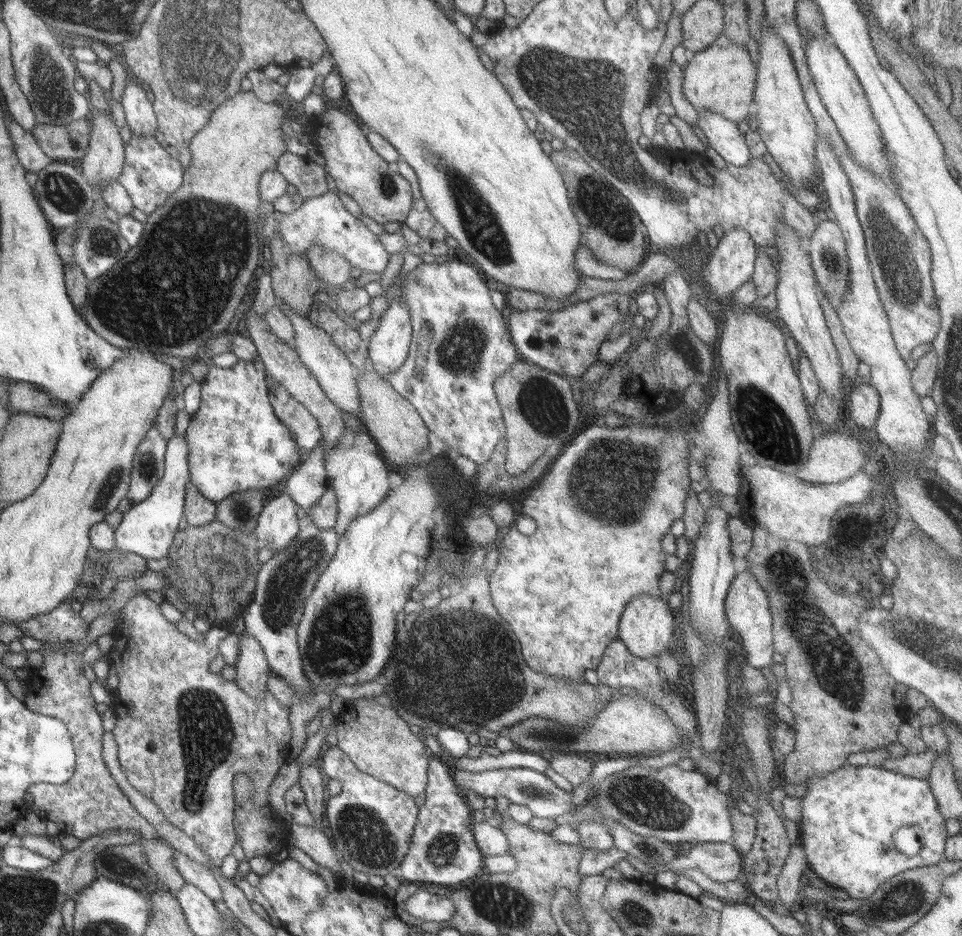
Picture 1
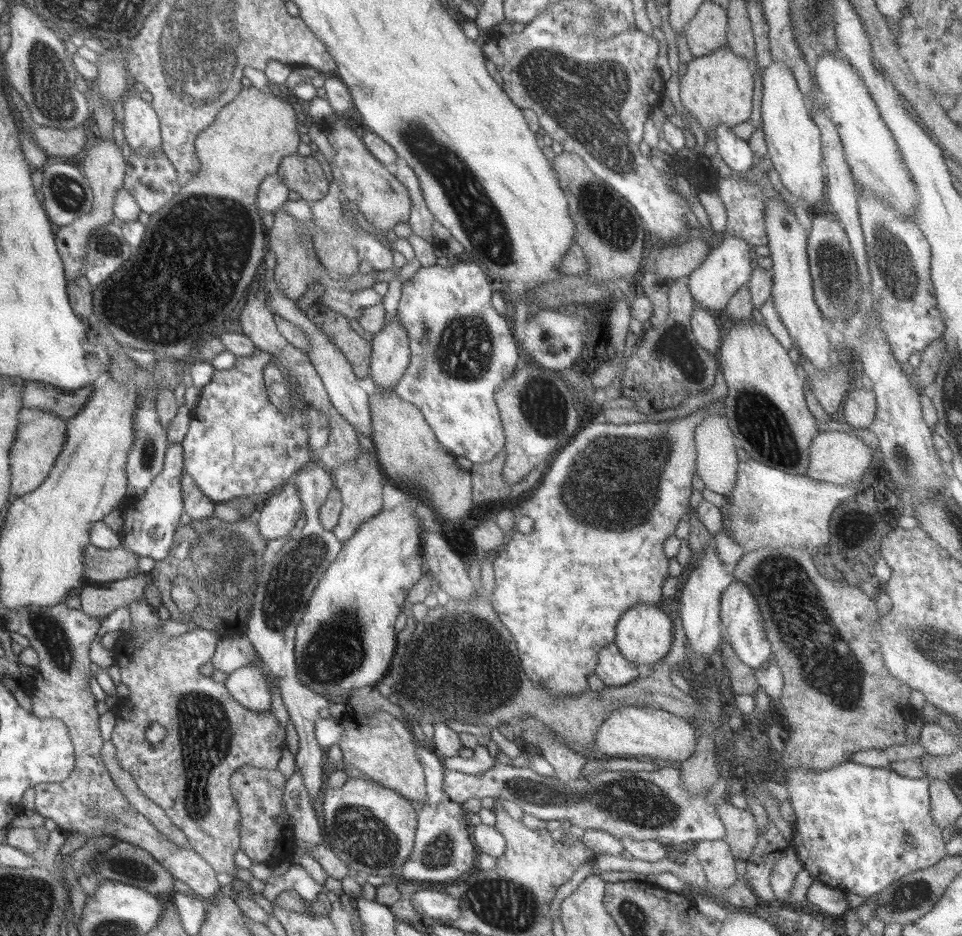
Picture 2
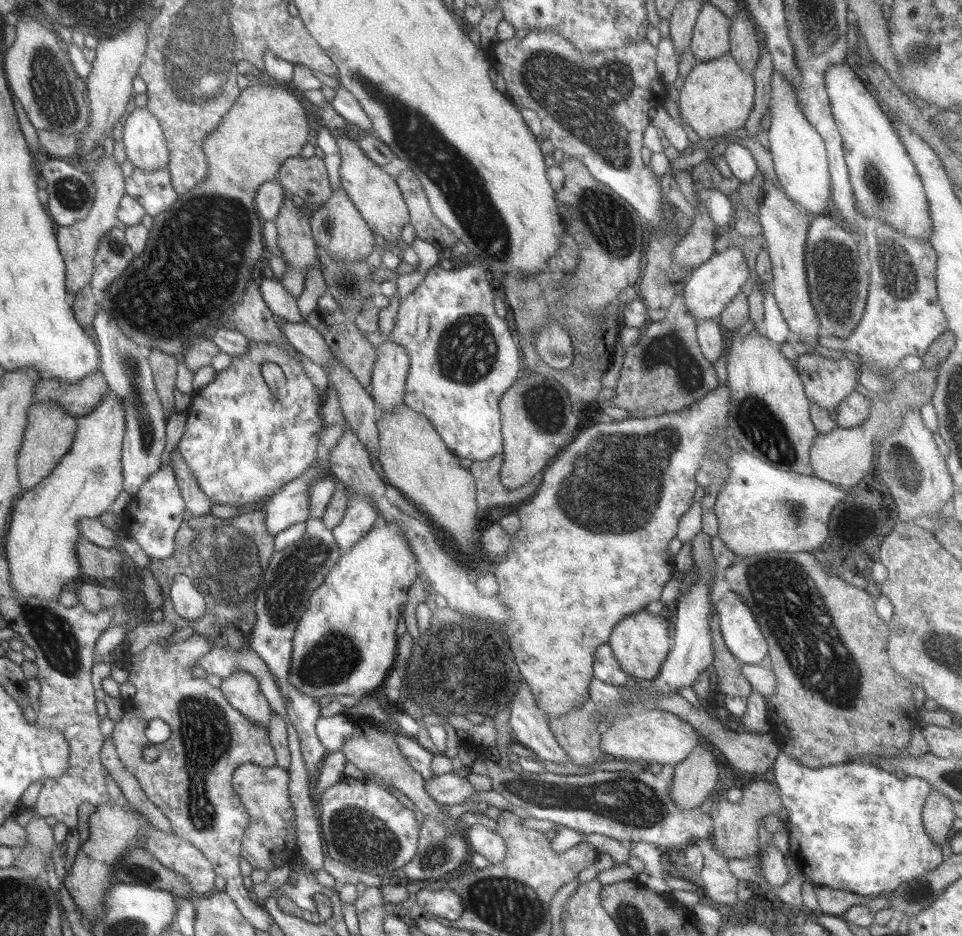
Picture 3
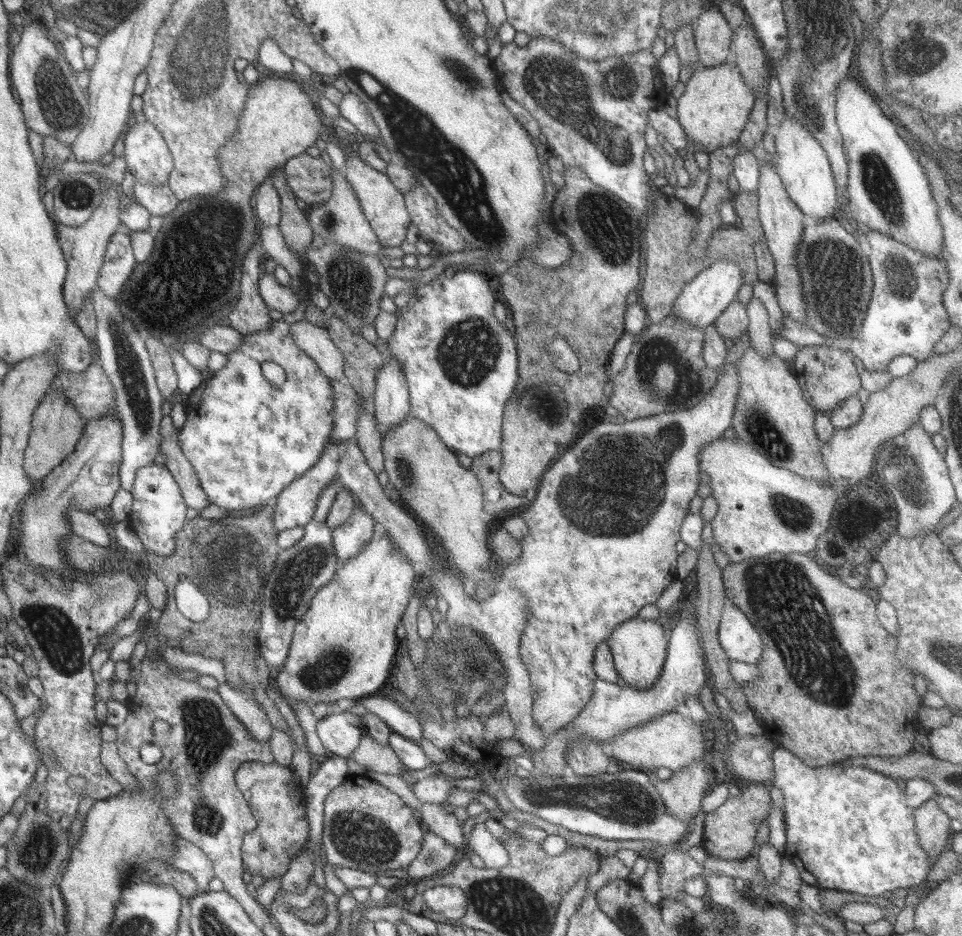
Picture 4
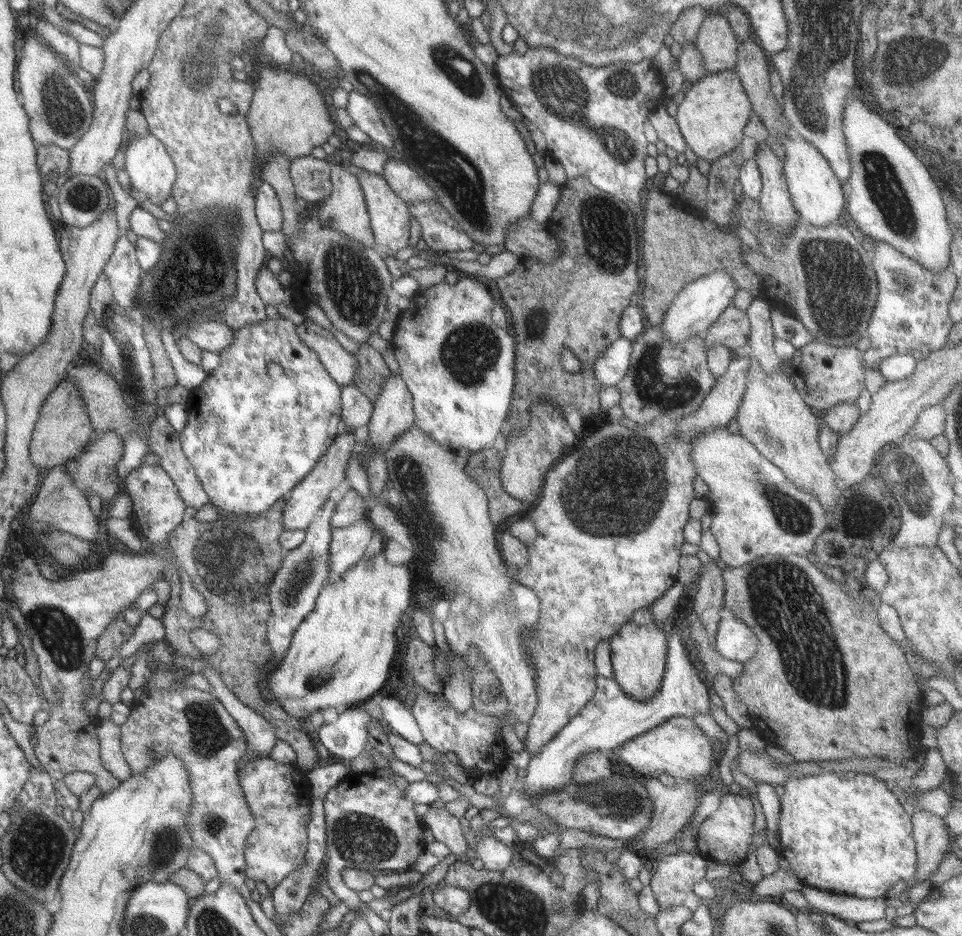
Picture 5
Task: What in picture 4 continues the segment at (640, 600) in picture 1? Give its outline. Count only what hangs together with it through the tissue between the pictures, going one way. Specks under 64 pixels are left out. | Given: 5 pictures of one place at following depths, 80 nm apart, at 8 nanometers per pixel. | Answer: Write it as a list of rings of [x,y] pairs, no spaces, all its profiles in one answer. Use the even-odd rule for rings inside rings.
[[[638,615],[617,626],[606,641],[613,655],[616,673],[620,679],[634,689],[646,690],[654,686],[666,659],[668,628],[663,619],[644,620]]]

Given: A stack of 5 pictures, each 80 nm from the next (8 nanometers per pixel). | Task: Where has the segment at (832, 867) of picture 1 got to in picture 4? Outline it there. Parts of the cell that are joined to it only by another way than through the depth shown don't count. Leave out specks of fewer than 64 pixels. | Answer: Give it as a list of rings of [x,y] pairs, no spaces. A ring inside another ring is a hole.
[[[776,747],[772,753],[775,775],[772,786],[781,790],[784,796],[783,817],[786,823],[786,848],[783,852],[784,857],[792,861],[801,874],[801,879],[812,886],[826,890],[840,890],[842,892],[852,892],[860,896],[883,896],[898,888],[918,887],[927,880],[928,873],[933,867],[934,862],[929,861],[929,855],[920,846],[918,835],[915,831],[915,820],[913,812],[922,804],[934,798],[936,788],[927,778],[912,778],[906,783],[906,788],[901,790],[894,778],[880,774],[876,770],[870,770],[864,765],[852,764],[850,766],[832,765],[824,767],[808,767],[795,754],[792,754],[784,747]]]

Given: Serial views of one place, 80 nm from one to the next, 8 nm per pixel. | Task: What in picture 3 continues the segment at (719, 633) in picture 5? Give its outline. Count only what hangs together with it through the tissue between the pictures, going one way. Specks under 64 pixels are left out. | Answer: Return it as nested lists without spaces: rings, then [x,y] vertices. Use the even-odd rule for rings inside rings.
[[[728,591],[715,604],[725,645],[742,664],[766,664],[768,645],[764,633],[742,597]]]

